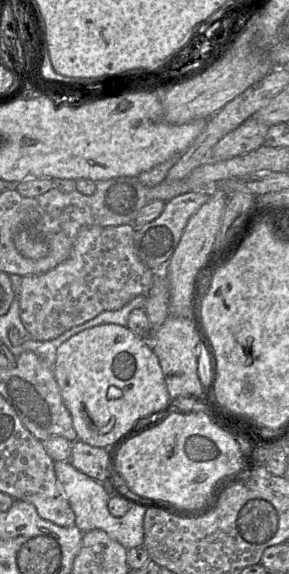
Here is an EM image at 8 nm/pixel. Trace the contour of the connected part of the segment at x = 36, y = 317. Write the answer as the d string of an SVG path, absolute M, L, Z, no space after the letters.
M133 224L82 227L67 260L43 274L23 277L20 317L31 339L55 339L69 329L95 318L101 312L121 309L136 296L149 291L155 281L156 272L138 258L133 244L135 230Z

